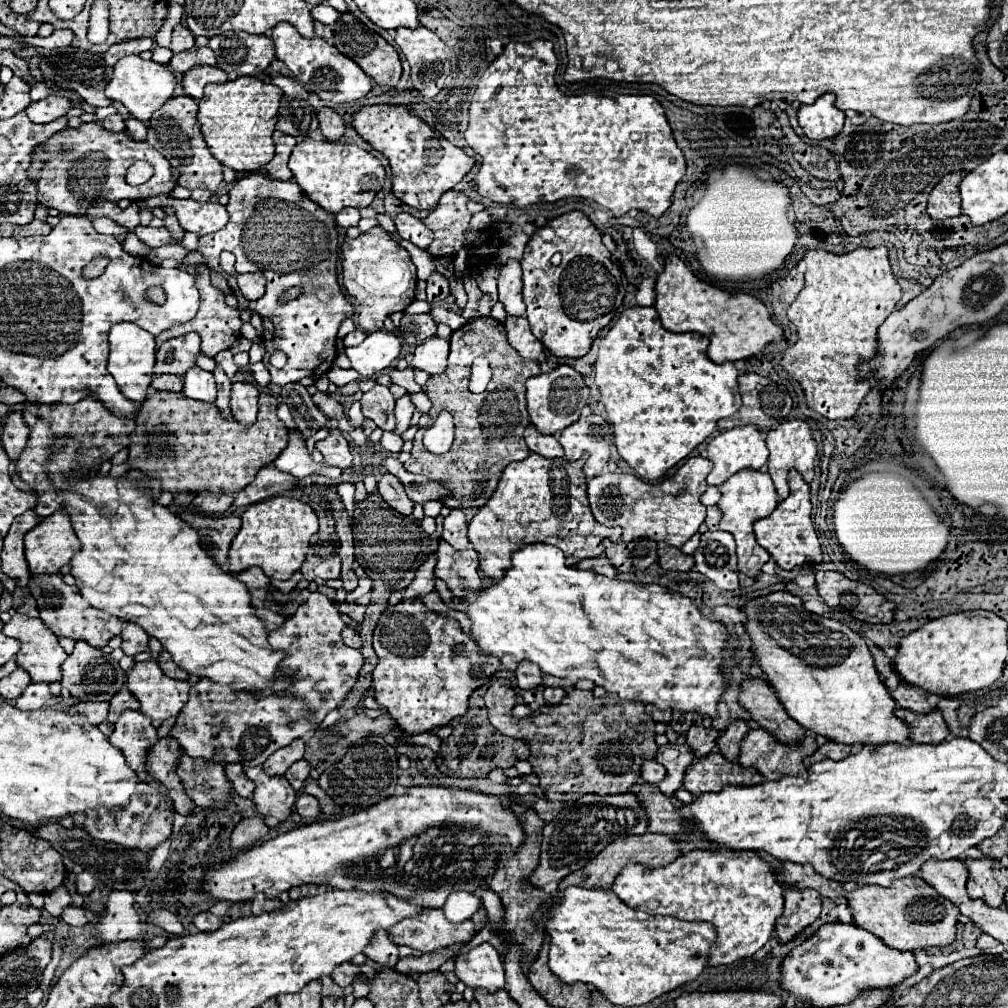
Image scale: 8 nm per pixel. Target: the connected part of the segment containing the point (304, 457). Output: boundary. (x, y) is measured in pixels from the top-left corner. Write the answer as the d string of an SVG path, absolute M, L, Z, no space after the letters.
M289 440L287 448L279 454L279 458L273 462L281 472L289 472L295 478L303 480L305 476L319 472L331 480L337 480L342 474L342 470L337 467L329 466L328 464L316 464L311 460L305 442L303 440Z

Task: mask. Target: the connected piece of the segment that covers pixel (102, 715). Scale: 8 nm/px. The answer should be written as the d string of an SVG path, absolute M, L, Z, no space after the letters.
M79 702L79 704L73 704L69 708L71 714L85 714L89 718L91 724L101 724L103 720L107 720L107 702Z

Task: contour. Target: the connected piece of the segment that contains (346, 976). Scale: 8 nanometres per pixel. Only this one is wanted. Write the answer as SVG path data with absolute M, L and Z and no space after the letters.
M345 962L345 964L339 964L339 966L331 972L331 978L333 978L339 986L345 988L345 986L349 986L349 984L355 980L355 976L359 973L363 973L369 976L369 978L375 976L375 970L369 965L353 966L353 964Z

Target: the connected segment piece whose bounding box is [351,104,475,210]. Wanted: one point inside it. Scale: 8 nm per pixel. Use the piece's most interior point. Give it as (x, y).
(424, 165)

